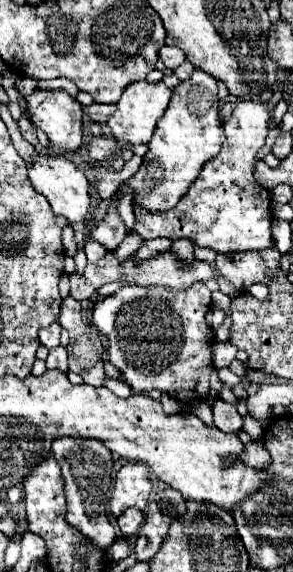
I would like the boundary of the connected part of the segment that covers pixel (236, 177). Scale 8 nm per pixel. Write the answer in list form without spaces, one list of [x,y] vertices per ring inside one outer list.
[[[239,102],[231,118],[223,120],[225,142],[221,152],[211,158],[199,178],[189,186],[189,192],[177,206],[165,212],[147,212],[135,206],[135,232],[149,238],[191,238],[197,246],[213,248],[221,254],[249,252],[275,246],[271,234],[271,194],[253,178],[257,152],[263,148],[271,120],[271,106],[267,102]]]

